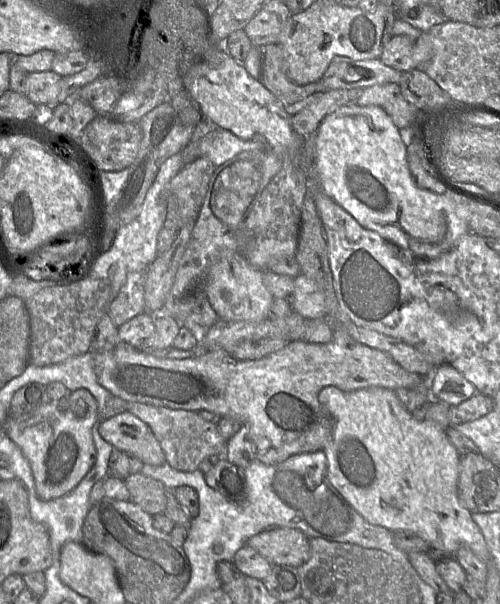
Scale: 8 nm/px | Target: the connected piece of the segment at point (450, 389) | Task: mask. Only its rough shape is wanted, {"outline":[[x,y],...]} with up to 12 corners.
{"outline":[[456,368],[432,375],[432,397],[458,405],[477,393]]}

